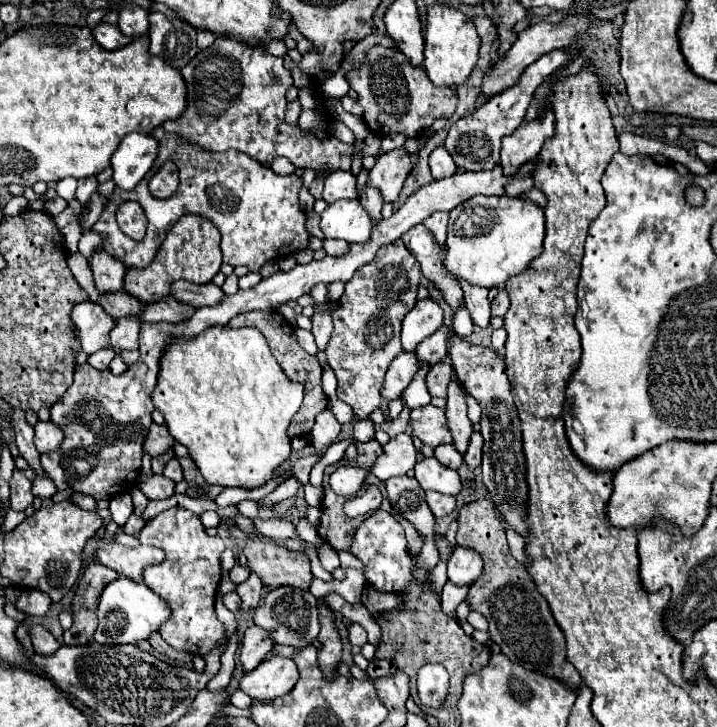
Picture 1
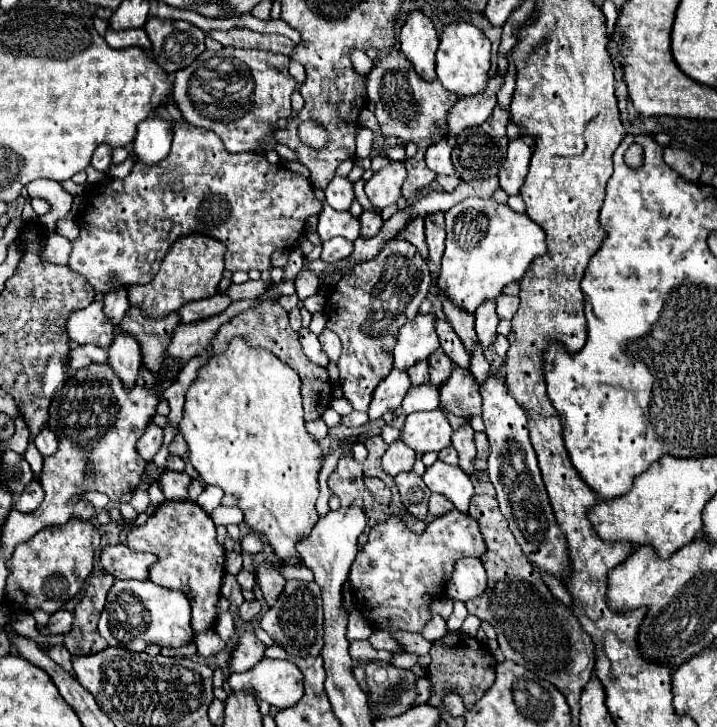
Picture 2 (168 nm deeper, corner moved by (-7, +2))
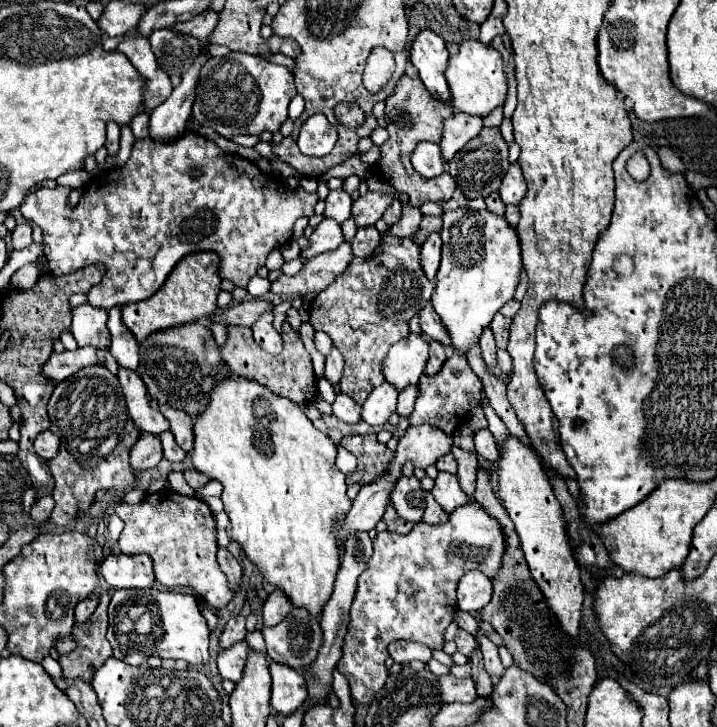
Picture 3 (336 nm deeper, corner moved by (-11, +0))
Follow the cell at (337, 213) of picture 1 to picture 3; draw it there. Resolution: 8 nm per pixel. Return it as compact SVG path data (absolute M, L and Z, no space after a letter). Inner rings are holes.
M323 219L313 235L309 237L309 247L301 251L301 257L305 261L309 261L311 257L325 253L325 251L333 251L343 243L343 233L341 233L341 225L335 223L333 219Z

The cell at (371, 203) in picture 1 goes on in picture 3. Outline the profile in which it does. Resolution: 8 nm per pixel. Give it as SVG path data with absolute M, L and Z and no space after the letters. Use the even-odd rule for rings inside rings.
M361 227L361 229L357 229L355 239L351 243L353 255L361 257L361 259L369 257L377 249L379 241L381 241L381 235L379 235L379 231L375 227Z

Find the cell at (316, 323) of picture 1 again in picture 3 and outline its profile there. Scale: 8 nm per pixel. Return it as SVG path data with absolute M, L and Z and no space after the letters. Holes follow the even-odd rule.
M333 347L331 353L327 355L327 361L325 361L325 379L331 383L331 385L337 385L341 381L341 375L343 375L343 357L339 355L339 351Z

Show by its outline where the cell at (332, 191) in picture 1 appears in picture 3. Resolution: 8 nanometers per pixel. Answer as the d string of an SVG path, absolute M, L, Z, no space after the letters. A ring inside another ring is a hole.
M335 189L329 191L327 199L325 199L325 211L323 217L327 219L335 219L337 223L343 223L345 219L349 219L351 215L351 195L345 193L343 189Z

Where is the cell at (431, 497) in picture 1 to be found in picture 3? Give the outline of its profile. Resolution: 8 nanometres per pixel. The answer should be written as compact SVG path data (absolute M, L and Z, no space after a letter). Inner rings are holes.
M427 493L427 507L423 513L423 521L429 525L441 525L449 519L449 515L439 507L439 503L433 499L431 493Z

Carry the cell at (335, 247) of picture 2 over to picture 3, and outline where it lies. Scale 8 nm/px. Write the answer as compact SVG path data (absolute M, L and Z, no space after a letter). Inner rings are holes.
M341 243L339 249L327 251L323 255L317 255L315 259L309 259L297 275L293 277L281 275L271 285L271 291L287 299L293 299L293 297L305 299L307 295L317 295L347 269L351 259L353 259L351 245Z

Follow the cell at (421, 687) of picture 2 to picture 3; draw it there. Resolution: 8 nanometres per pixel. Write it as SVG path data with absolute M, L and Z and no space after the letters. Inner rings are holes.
M445 675L441 677L441 699L445 703L451 701L463 701L463 703L471 703L477 697L475 693L475 685L473 679L459 679L453 675Z

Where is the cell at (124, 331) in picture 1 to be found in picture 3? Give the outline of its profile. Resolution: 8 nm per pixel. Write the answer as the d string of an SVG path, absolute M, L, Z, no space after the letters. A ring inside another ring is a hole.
M119 369L119 383L123 387L123 395L127 401L127 409L139 433L153 433L159 435L161 431L169 429L169 421L149 405L147 389L143 387L141 377L135 371Z

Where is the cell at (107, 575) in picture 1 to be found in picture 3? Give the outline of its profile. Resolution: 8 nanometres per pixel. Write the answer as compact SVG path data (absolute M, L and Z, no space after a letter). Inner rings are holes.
M107 591L101 593L101 601L95 613L85 623L73 627L73 639L77 641L77 649L69 655L59 657L65 679L91 681L93 671L97 671L105 663L105 659L111 657L111 645L105 637L109 599L111 597Z

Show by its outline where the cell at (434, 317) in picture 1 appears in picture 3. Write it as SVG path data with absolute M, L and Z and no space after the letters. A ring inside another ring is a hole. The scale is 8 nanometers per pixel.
M409 333L405 339L395 343L381 363L381 371L387 383L403 391L409 385L415 385L425 369L429 359L427 341L421 335Z

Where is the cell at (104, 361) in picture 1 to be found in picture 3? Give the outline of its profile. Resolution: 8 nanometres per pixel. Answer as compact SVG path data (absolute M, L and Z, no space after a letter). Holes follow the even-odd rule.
M79 347L75 351L53 353L49 361L43 365L43 377L51 379L53 383L61 383L63 379L71 377L75 371L95 365L95 347Z

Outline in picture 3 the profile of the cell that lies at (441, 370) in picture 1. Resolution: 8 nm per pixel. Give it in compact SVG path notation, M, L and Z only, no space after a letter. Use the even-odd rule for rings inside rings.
M429 341L429 359L427 359L427 365L425 365L425 373L435 375L443 367L445 359L447 359L445 347L437 341Z

